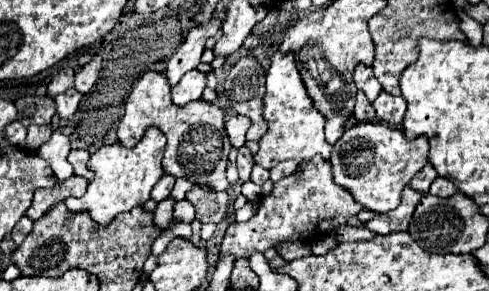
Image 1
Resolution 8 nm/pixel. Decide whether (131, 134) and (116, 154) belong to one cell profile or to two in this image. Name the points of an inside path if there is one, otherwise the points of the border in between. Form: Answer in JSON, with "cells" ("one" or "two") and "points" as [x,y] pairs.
{"cells":"two","points":[[119,143],[125,146],[125,148],[134,148],[148,129],[152,127],[159,129],[166,138],[162,160],[162,167],[166,173]]}

